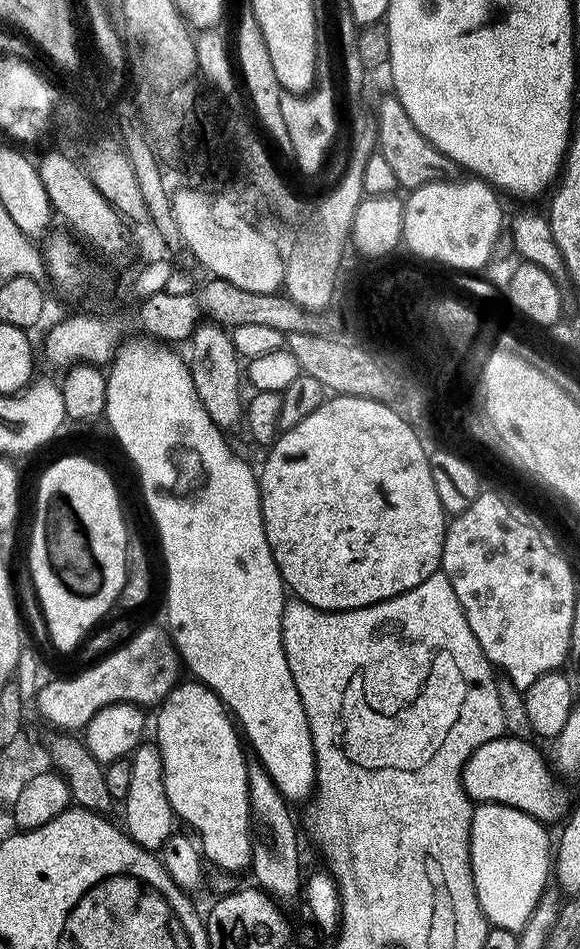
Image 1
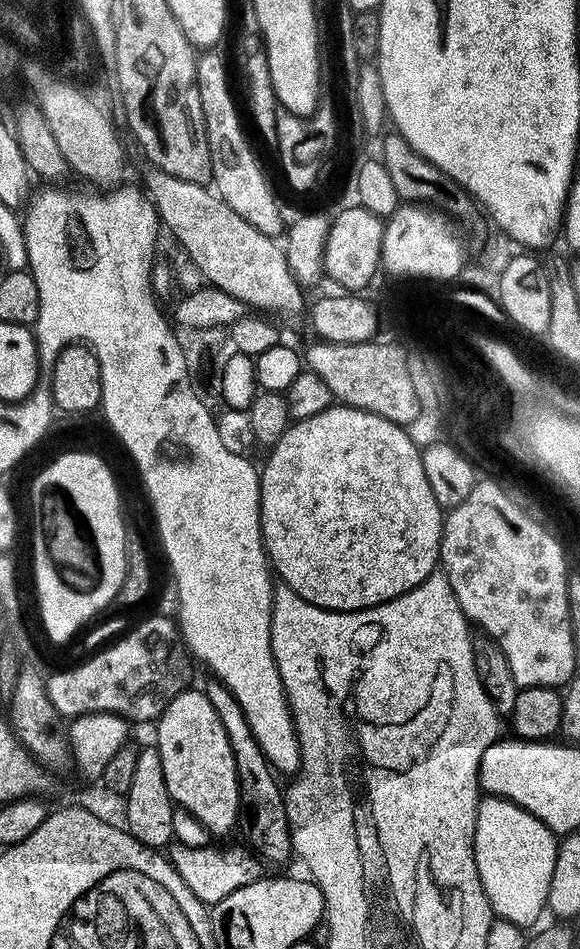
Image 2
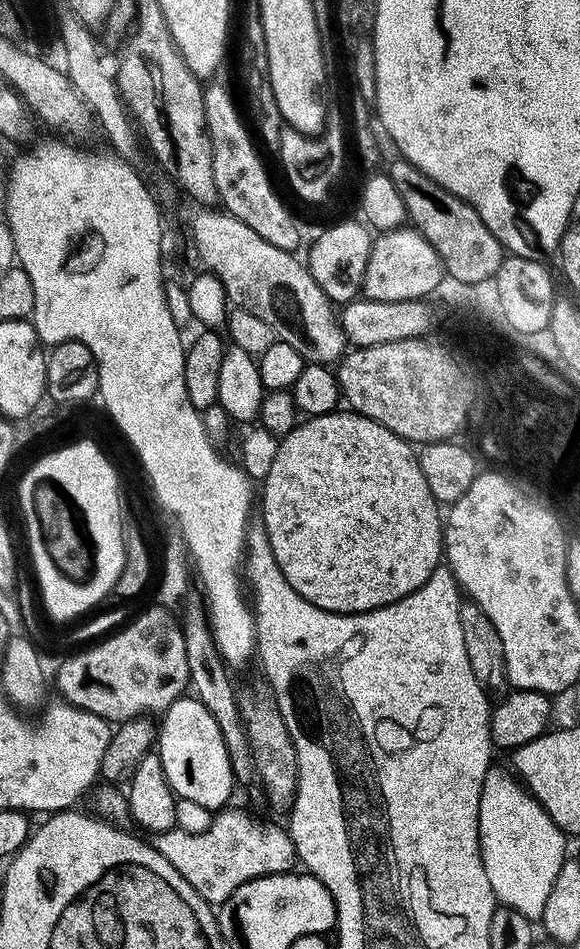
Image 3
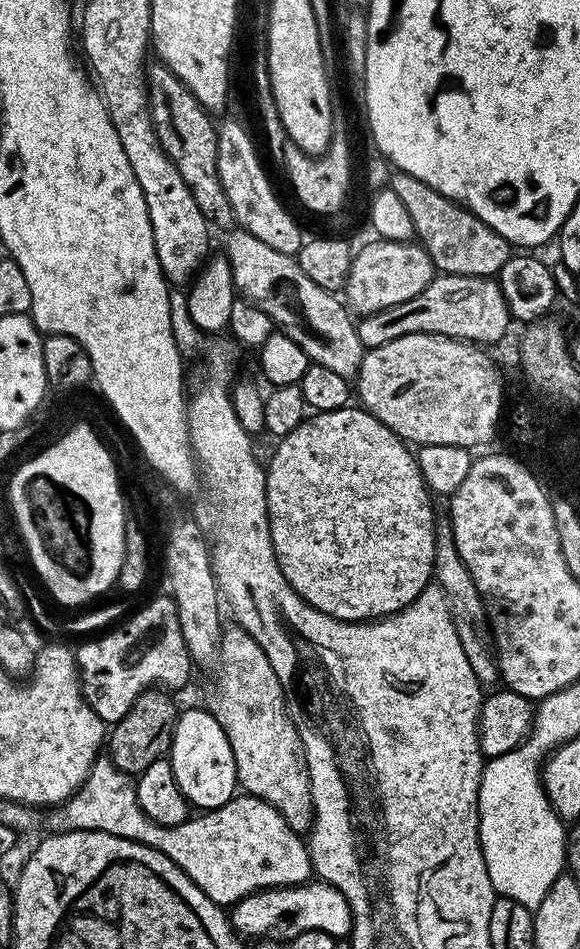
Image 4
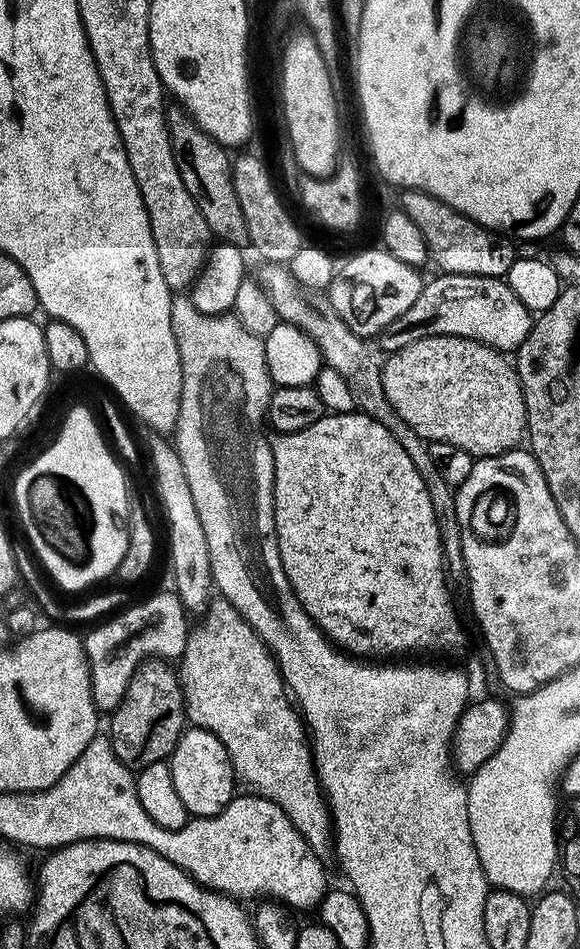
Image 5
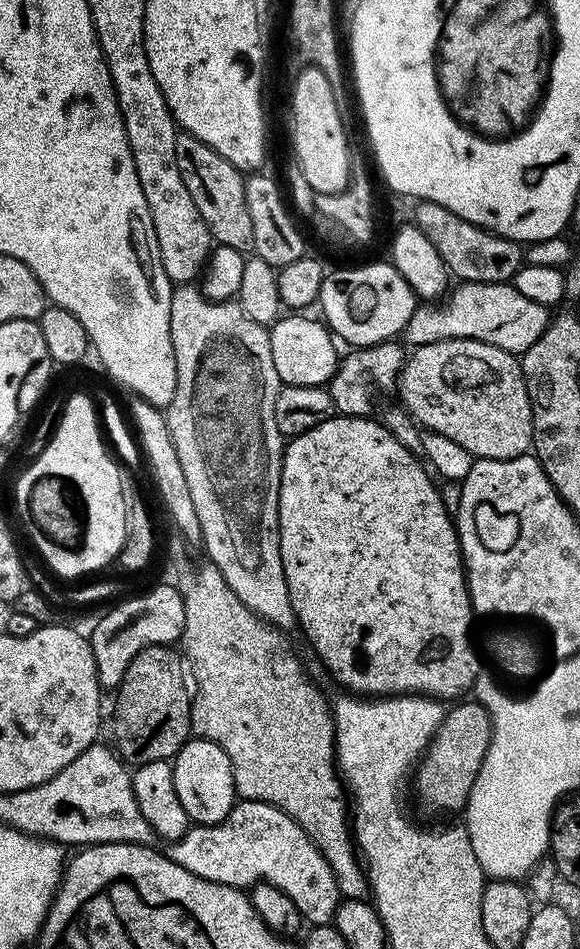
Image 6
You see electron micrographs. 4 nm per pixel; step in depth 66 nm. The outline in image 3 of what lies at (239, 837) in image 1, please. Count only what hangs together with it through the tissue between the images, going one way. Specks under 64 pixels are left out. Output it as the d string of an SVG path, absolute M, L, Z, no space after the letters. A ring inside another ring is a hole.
M185 694L162 713L161 720L164 721L158 724L158 755L173 792L181 801L189 800L200 808L223 809L231 801L228 799L234 779L222 730L218 730L210 710L201 700Z

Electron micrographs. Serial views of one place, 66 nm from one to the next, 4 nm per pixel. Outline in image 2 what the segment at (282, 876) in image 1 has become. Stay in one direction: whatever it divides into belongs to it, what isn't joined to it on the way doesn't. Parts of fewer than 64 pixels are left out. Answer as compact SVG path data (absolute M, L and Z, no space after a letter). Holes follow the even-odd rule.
M209 679L209 684L202 688L208 701L218 714L218 722L226 730L226 738L230 742L231 754L234 755L235 772L238 774L241 807L248 816L251 842L259 846L257 853L272 864L284 864L293 857L292 839L289 834L289 822L286 818L283 789L279 788L274 770L264 756L264 751L254 738L254 730L250 730L250 722L232 697L232 692L219 680Z

